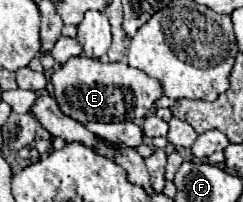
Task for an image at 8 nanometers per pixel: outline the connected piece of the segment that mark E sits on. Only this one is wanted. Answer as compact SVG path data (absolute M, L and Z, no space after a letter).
M75 56L73 60L67 60L53 76L51 76L51 84L55 88L55 100L59 104L59 108L71 116L73 120L85 124L91 120L97 122L119 122L119 120L141 120L149 114L151 108L155 108L155 102L163 96L163 88L161 84L147 76L145 72L127 66L127 62L115 62L115 64L103 64L99 60L91 60L87 56Z

